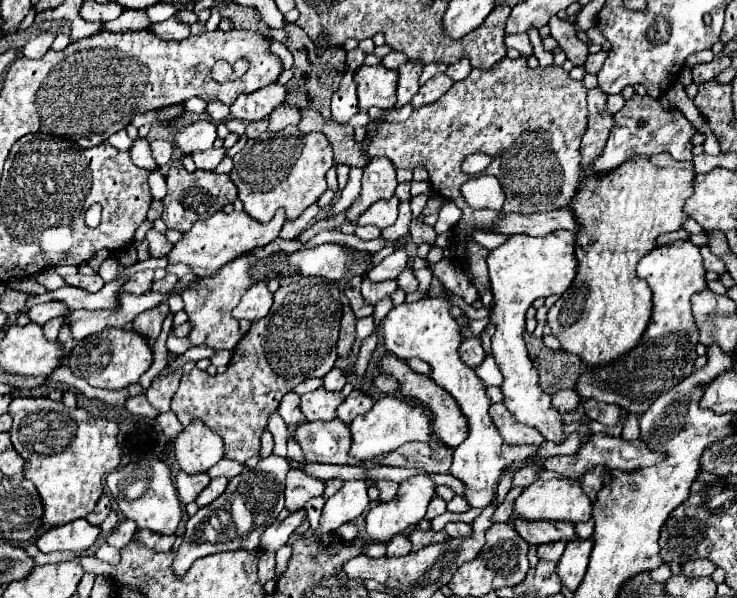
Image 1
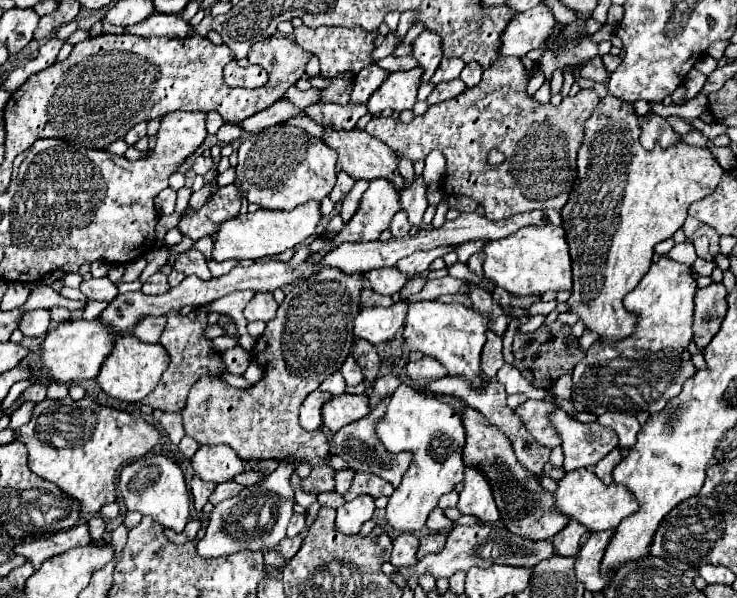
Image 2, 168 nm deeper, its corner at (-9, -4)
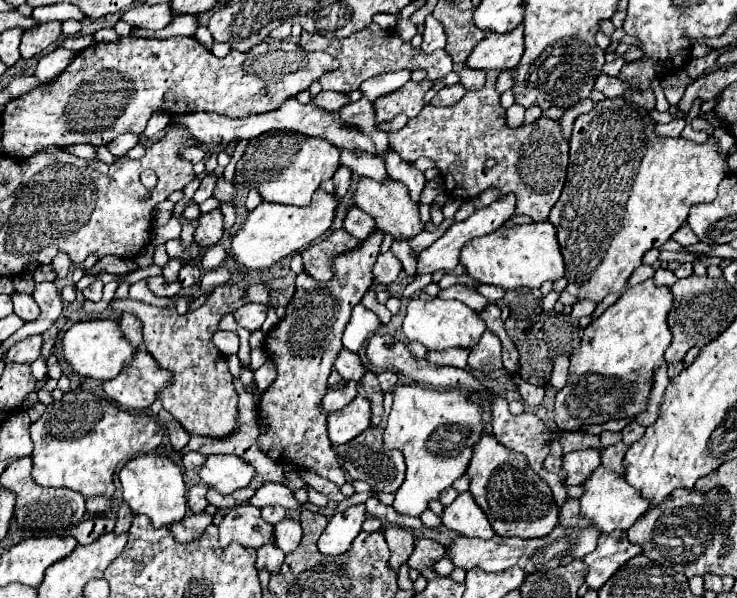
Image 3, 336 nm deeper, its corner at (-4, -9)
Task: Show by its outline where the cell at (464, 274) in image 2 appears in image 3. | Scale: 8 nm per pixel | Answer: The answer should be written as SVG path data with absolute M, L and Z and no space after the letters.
M480 285L478 289L476 289L480 295L484 295L490 303L496 303L498 299L502 299L504 297L504 289L500 289L500 287L488 287L488 285Z

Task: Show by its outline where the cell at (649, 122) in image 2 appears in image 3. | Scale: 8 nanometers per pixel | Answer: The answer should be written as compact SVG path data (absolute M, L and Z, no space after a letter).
M674 119L674 121L666 123L666 125L660 125L660 123L658 123L658 135L664 135L664 137L678 137L678 135L682 133L684 125L686 125L684 119Z

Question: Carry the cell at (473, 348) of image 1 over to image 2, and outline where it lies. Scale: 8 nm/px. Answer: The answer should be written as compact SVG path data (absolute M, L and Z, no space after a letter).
M495 332L487 334L487 342L481 352L481 370L487 378L493 378L497 370L503 366L503 352L501 352L501 336Z

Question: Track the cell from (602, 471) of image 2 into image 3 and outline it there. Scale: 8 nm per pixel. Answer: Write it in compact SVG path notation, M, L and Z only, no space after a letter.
M616 443L612 447L606 447L604 453L602 453L602 465L608 467L608 469L614 469L620 473L622 469L622 459L624 459L624 453L628 451L628 445L626 443Z

